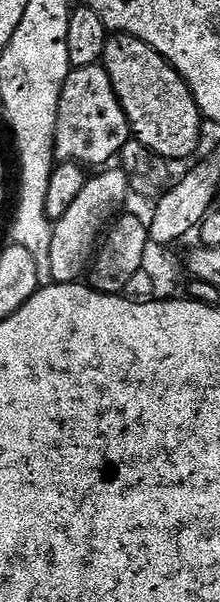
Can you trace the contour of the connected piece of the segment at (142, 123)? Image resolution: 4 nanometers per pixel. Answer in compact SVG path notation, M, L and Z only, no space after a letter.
M114 33L106 40L101 66L106 68L111 78L112 89L130 123L130 134L147 146L154 154L169 161L186 159L189 155L197 156L198 142L202 139L202 110L196 105L192 93L180 73L161 55L144 41L125 33Z

